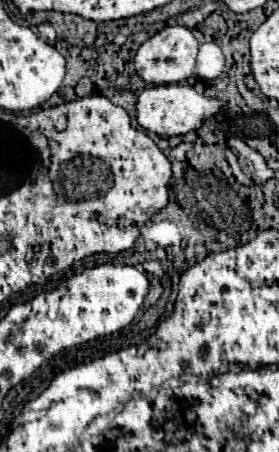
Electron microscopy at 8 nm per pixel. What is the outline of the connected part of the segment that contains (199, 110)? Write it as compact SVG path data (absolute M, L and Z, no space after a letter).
M169 84L169 86L153 86L145 88L137 100L137 122L149 132L159 136L179 136L195 130L205 116L213 116L219 112L221 102L201 94L197 88L183 86L183 84Z

